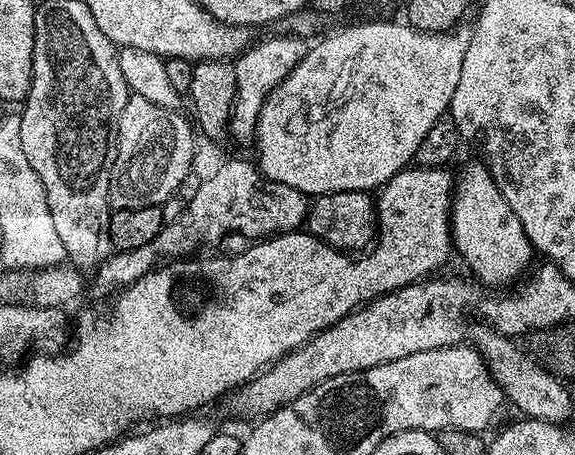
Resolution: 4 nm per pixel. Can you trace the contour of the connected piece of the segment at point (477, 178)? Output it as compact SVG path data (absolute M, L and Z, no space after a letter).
M478 161L463 166L461 174L458 172L455 177L453 208L449 215L453 249L456 256L458 253L469 264L472 276L482 286L509 287L530 268L529 260L535 256L535 250L523 231L523 223L519 223L519 215L511 211L511 203L503 199L489 174L488 164Z

